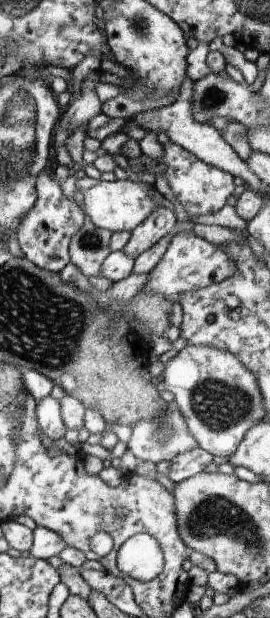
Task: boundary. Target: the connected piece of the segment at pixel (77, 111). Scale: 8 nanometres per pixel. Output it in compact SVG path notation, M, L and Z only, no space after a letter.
M99 70L87 73L82 85L82 94L77 98L72 97L70 104L62 112L58 127L62 124L64 127L68 126L73 132L76 127L86 124L101 112L101 102L94 90L96 83L100 82L99 77Z

